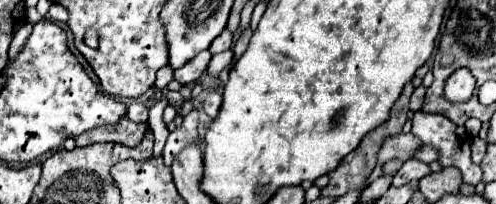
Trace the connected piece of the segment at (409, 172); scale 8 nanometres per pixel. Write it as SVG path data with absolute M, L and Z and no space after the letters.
M409 159L409 161L405 161L405 163L401 165L401 169L393 175L393 185L395 185L395 187L405 185L405 183L409 183L409 181L413 181L413 179L425 177L427 173L431 173L431 171L429 171L429 167L427 167L425 163L417 161L417 159Z

